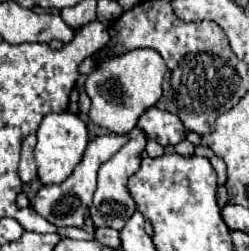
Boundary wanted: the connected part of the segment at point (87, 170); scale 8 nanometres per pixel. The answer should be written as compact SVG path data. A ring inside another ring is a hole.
M105 135L105 137L97 137L95 141L91 141L85 149L83 161L75 167L73 175L69 179L65 179L63 183L59 183L59 185L43 185L37 191L31 207L39 215L43 215L49 223L53 223L55 227L83 227L85 217L89 215L93 193L95 193L97 171L111 155L115 155L115 151L119 151L119 147L123 147L123 143L127 143L125 135Z

